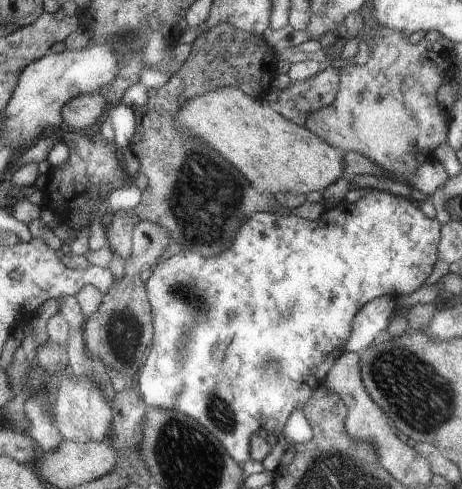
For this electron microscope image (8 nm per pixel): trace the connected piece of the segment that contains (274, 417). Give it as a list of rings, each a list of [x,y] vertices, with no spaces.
[[[373,190],[356,203],[344,201],[336,206],[325,209],[317,220],[307,220],[293,214],[256,212],[238,229],[235,240],[230,248],[217,256],[204,257],[194,254],[192,250],[178,249],[172,257],[160,261],[152,270],[146,281],[145,290],[153,309],[153,343],[148,349],[144,367],[139,371],[138,389],[140,396],[148,407],[176,410],[192,417],[203,425],[218,441],[223,442],[227,452],[241,465],[250,457],[250,441],[258,429],[267,427],[277,438],[277,444],[262,460],[266,470],[277,472],[295,461],[295,445],[283,432],[288,417],[294,409],[304,409],[317,388],[324,383],[323,375],[332,365],[333,359],[345,351],[347,341],[353,331],[353,320],[368,303],[377,297],[390,294],[394,297],[405,297],[423,287],[426,279],[432,275],[438,257],[438,241],[440,241],[441,224],[436,218],[428,218],[408,198],[394,196],[388,192]]]

